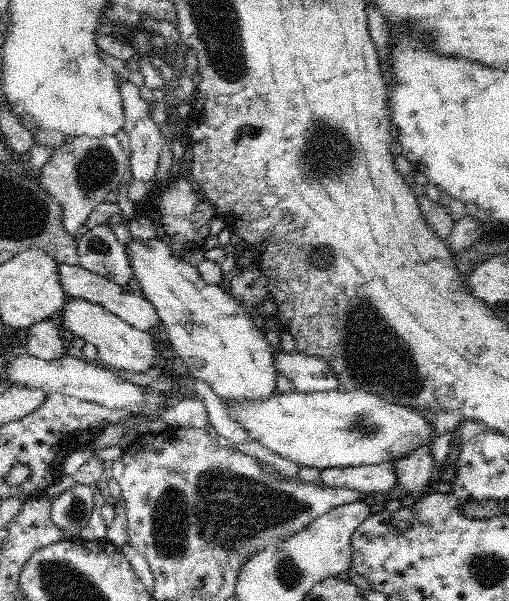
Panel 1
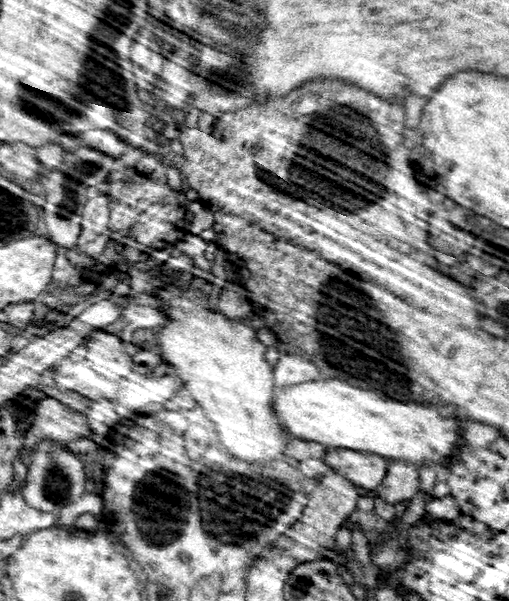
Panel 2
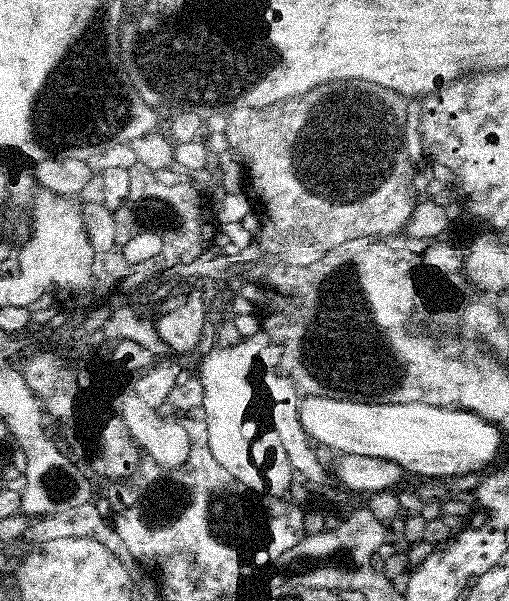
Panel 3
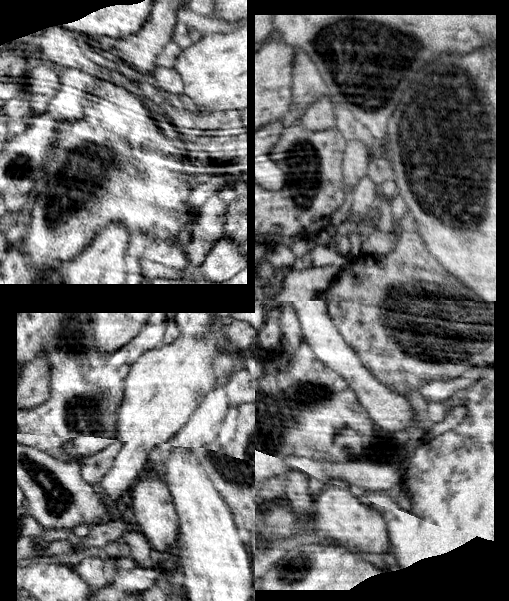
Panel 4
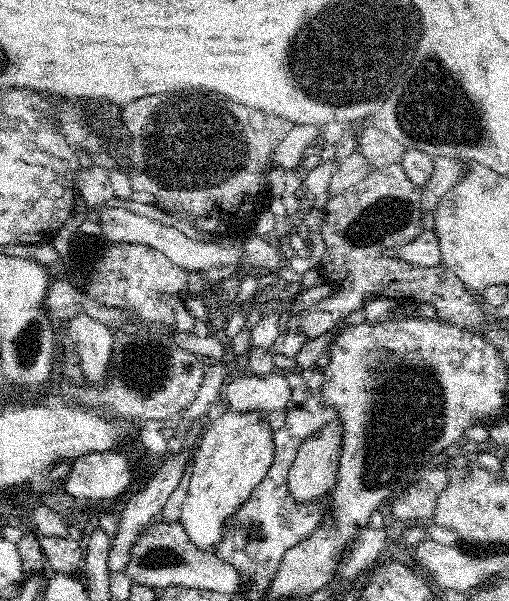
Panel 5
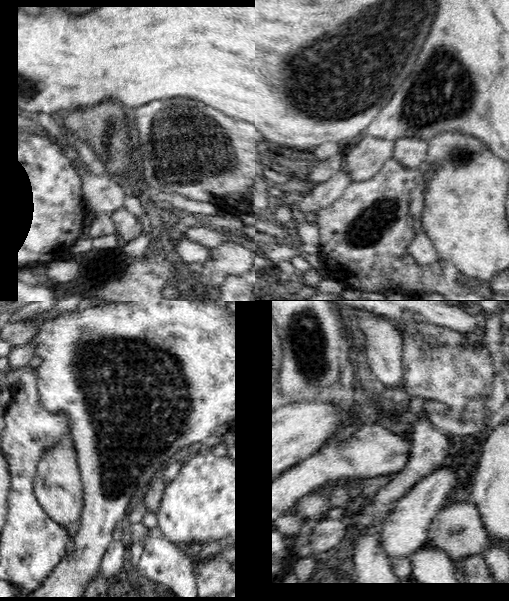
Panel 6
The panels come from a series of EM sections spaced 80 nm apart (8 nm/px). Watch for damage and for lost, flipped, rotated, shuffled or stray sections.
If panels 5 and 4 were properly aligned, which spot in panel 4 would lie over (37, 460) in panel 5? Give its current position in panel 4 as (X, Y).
(201, 576)

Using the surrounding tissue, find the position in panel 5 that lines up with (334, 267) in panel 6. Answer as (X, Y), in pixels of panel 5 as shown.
(331, 264)

